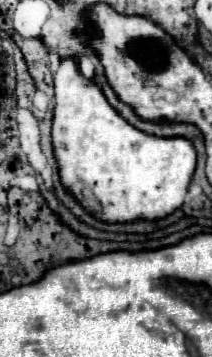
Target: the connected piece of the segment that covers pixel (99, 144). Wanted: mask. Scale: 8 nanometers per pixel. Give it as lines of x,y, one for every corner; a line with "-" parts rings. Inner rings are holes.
61,60
61,66
55,74
55,110
53,110
53,130
51,130
53,154
59,164
59,178
63,188
79,202
85,212
91,212
101,222
109,224
127,224
127,222
155,222
171,216
185,202
189,182
195,172
195,150
193,144
185,138
157,138
143,134
125,122
105,100
101,88
95,80
85,80
77,72
75,60
-
85,192
93,196
99,210
93,212
85,204

